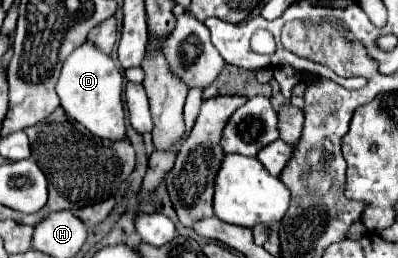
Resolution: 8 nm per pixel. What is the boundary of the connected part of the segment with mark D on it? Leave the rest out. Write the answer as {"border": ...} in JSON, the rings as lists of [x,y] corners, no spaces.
{"border":[[[83,43],[77,47],[69,59],[63,63],[59,81],[57,81],[57,95],[61,99],[61,107],[65,113],[79,121],[85,129],[89,129],[93,135],[109,141],[123,141],[125,135],[125,105],[121,99],[123,91],[123,77],[119,69],[115,67],[113,59],[109,55],[101,55],[101,51],[95,51],[91,43]]]}

